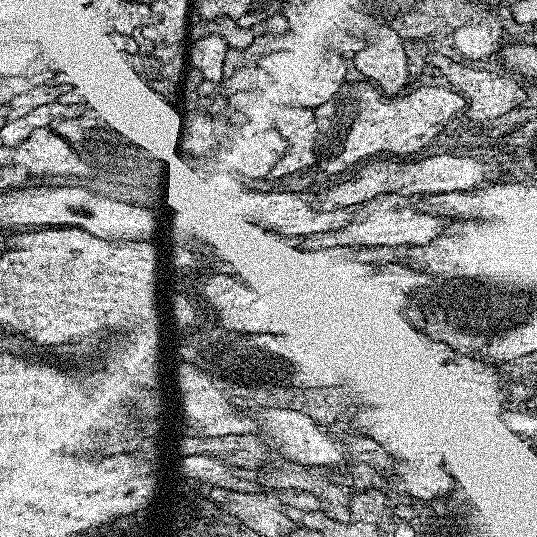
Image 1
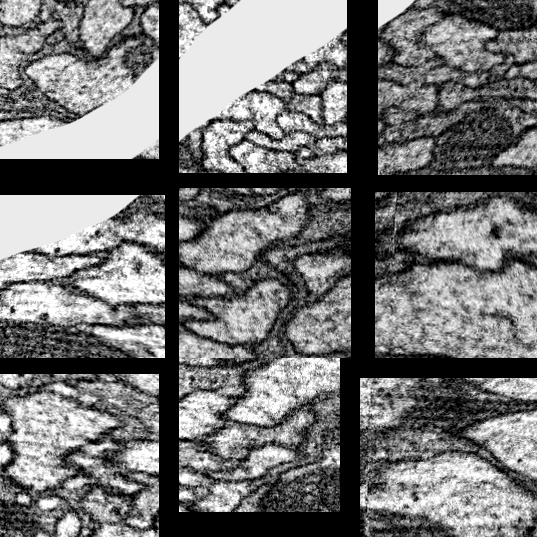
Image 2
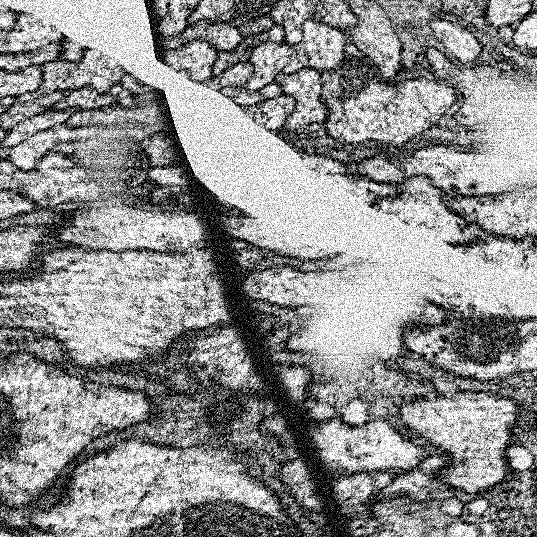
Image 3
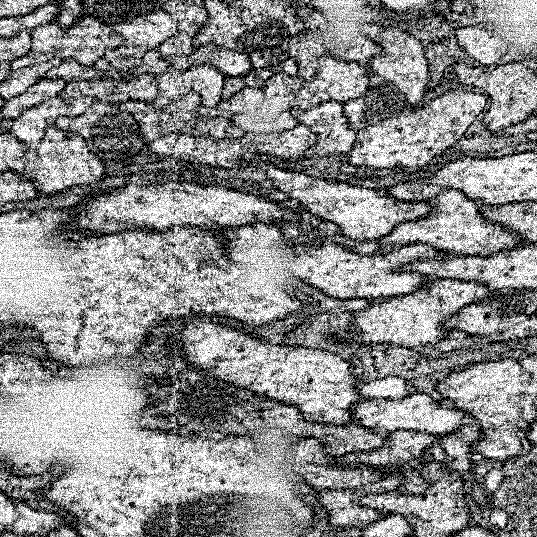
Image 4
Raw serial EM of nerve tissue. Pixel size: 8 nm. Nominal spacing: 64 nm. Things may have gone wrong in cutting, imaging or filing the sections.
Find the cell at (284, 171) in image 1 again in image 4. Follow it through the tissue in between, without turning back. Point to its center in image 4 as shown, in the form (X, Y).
(327, 121)

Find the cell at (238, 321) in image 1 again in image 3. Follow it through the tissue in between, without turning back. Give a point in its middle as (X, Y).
(279, 284)

